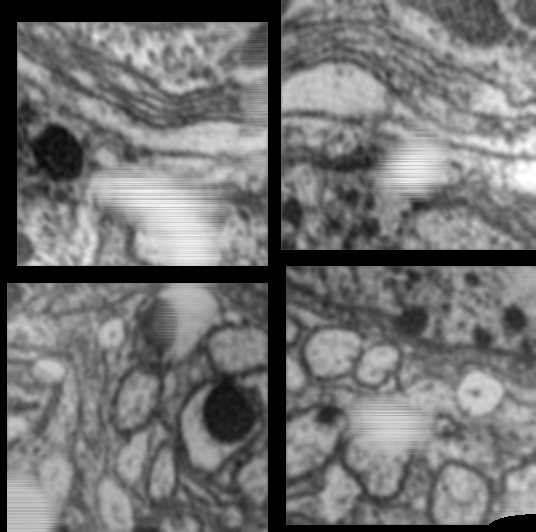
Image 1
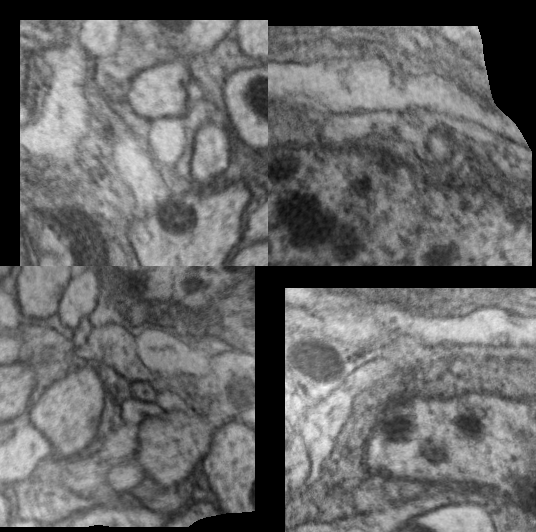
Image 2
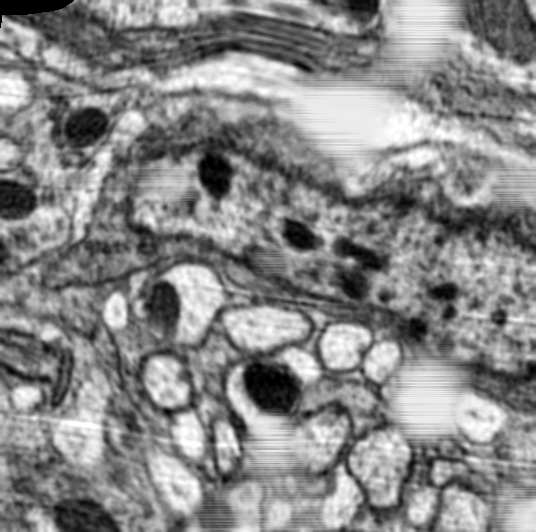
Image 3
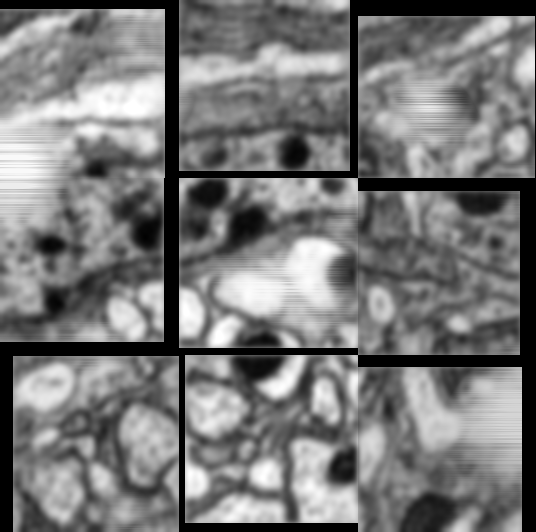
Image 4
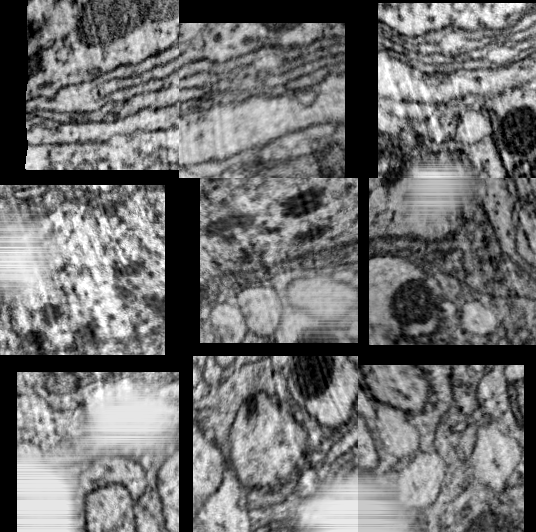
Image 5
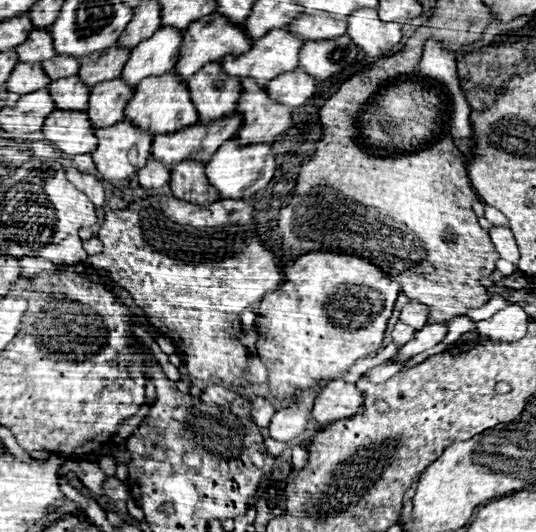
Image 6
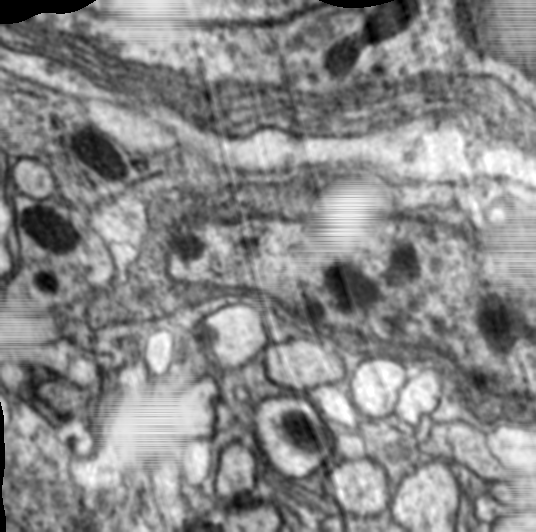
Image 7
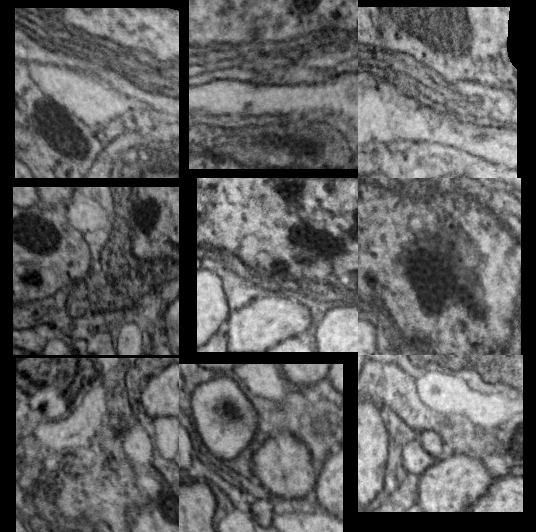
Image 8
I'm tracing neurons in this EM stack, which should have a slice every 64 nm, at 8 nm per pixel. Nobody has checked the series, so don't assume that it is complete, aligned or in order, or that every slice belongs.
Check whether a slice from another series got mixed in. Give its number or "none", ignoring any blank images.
6

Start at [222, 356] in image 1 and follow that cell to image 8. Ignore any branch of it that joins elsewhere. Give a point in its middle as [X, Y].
[267, 320]

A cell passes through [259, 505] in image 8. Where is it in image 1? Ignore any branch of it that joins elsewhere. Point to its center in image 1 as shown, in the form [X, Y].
[234, 520]

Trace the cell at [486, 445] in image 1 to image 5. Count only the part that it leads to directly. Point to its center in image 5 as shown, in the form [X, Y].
[104, 471]

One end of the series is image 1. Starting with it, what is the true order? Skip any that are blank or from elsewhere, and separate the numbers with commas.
1, 5, 3, 4, 2, 7, 8

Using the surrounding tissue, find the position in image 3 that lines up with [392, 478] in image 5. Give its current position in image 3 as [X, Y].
[208, 488]

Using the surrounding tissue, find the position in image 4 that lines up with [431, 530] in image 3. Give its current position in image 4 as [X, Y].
[95, 507]

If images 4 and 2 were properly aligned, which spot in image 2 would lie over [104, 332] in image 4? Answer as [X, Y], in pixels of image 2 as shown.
[95, 315]

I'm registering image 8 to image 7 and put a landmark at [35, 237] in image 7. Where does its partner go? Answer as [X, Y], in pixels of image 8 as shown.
[23, 244]

